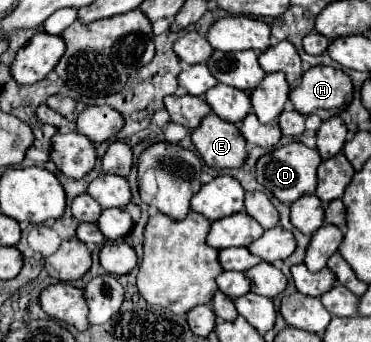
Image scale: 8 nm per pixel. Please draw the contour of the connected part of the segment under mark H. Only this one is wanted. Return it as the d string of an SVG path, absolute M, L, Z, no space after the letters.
M317 65L303 73L301 83L291 89L289 101L301 115L329 119L347 105L349 93L353 93L353 83L347 73L335 67Z

